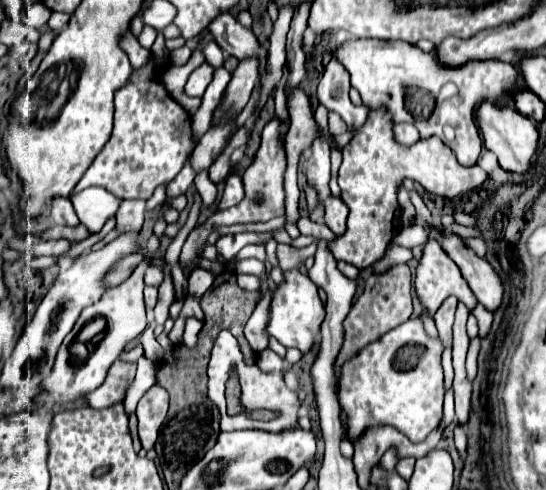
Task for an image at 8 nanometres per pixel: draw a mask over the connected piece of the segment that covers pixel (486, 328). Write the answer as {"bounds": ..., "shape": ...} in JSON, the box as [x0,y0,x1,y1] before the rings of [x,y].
{"bounds":[472,304,492,338],"shape":[[[480,304],[472,310],[472,314],[478,318],[480,338],[486,338],[486,336],[488,336],[488,332],[490,332],[490,328],[492,328],[492,314],[490,314],[490,312],[486,312],[486,310],[484,310],[484,306],[480,306]]]}

